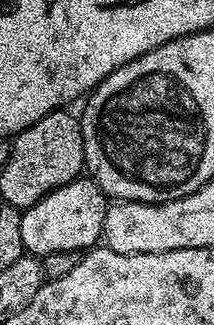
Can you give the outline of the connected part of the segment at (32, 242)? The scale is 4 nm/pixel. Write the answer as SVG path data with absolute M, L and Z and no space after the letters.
M88 176L78 177L70 184L50 192L21 213L25 251L32 256L43 256L50 252L84 252L95 247L104 233L109 205L108 195Z

